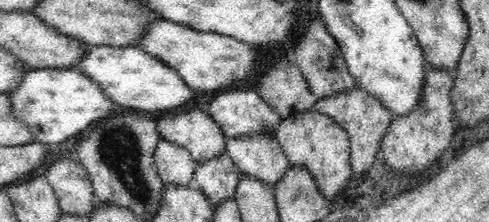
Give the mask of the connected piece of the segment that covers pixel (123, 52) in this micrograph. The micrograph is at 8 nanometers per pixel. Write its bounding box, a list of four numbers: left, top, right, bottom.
[78,45,194,113]

